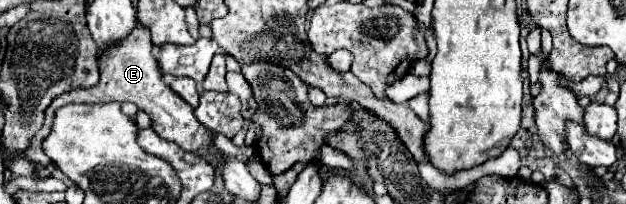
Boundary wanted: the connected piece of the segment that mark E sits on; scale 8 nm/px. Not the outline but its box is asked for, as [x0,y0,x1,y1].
[25,23,213,167]

